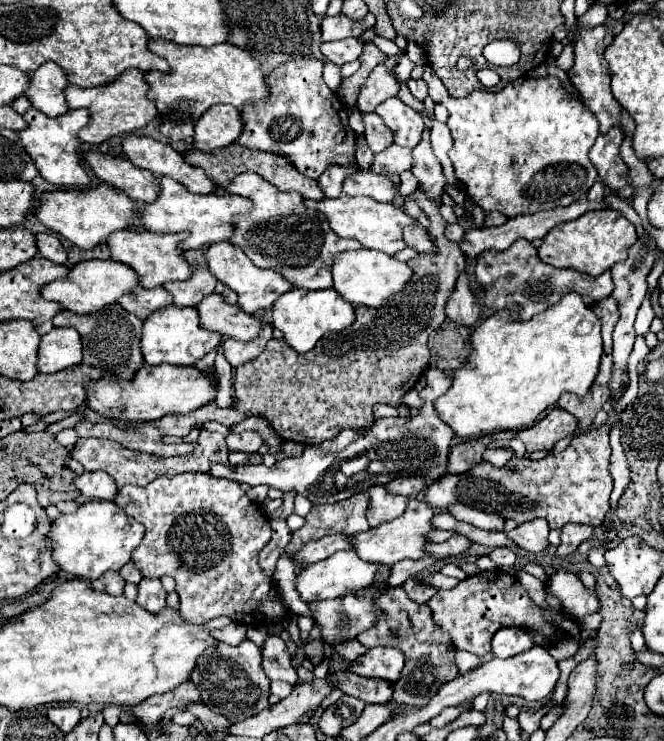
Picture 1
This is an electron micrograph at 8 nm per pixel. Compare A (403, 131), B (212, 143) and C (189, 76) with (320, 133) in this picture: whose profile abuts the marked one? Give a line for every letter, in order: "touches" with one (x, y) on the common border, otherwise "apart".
A: apart
B: touches (241, 127)
C: touches (268, 87)

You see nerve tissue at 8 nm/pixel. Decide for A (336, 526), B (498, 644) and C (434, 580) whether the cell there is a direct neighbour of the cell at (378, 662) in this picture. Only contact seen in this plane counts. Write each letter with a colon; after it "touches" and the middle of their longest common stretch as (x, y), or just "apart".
A: apart
B: apart
C: apart

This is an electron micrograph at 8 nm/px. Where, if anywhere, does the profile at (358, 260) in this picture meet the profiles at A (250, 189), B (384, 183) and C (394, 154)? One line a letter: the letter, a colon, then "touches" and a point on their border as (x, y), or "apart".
A: touches (335, 260)
B: apart
C: apart

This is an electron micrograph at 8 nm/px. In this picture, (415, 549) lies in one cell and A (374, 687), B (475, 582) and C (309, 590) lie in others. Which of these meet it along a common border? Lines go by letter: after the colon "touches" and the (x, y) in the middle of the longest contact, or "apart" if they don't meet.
A: apart
B: apart
C: touches (364, 559)

